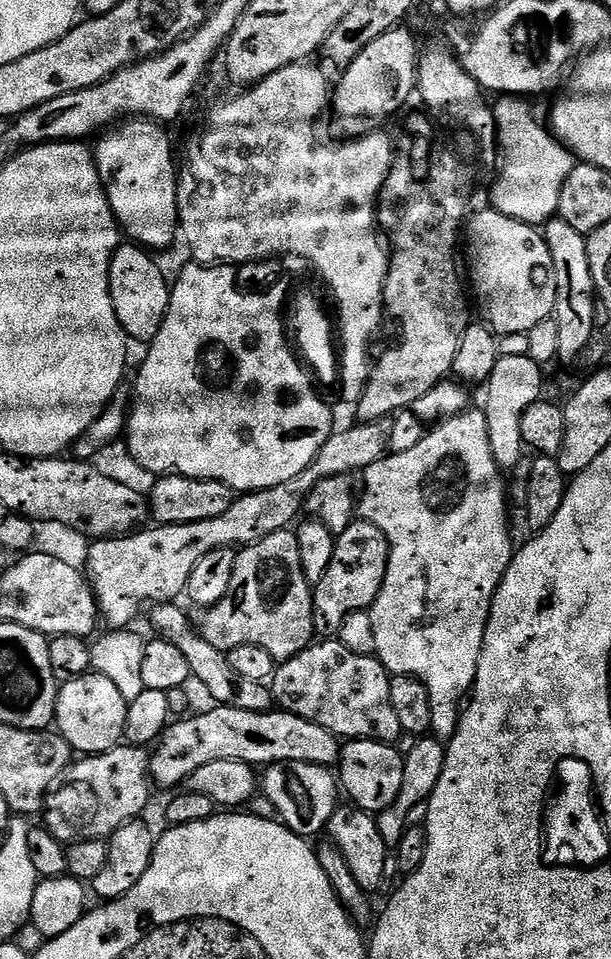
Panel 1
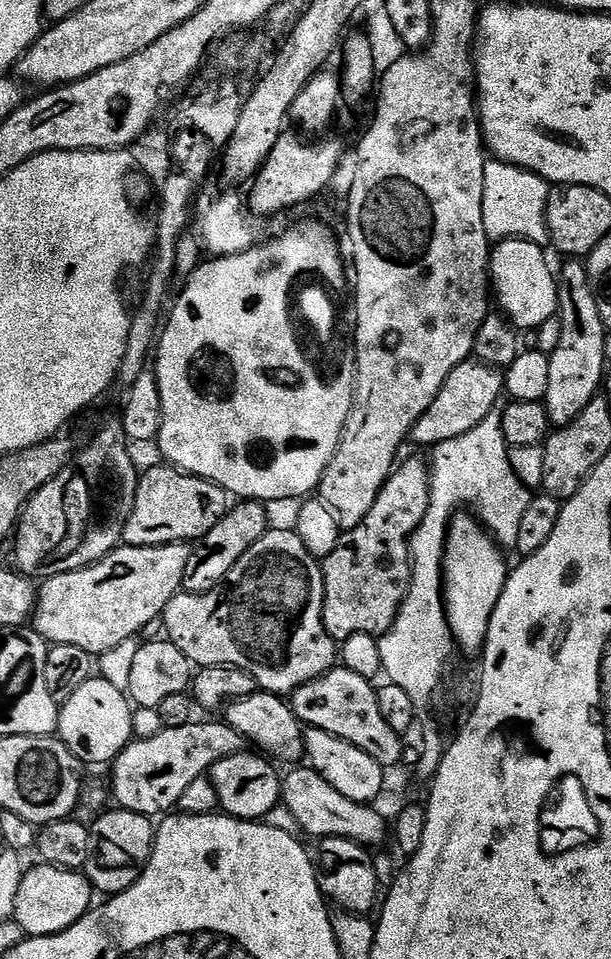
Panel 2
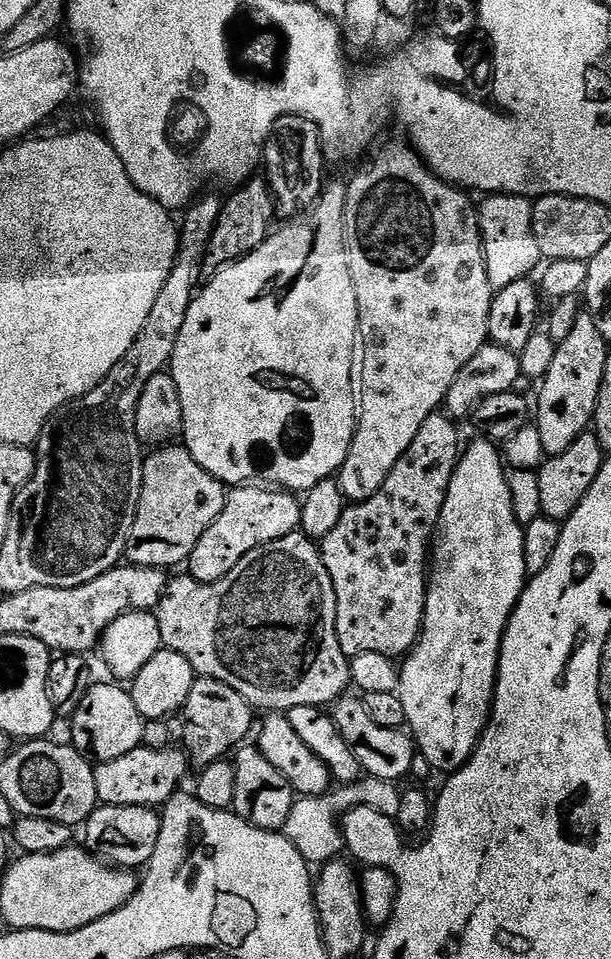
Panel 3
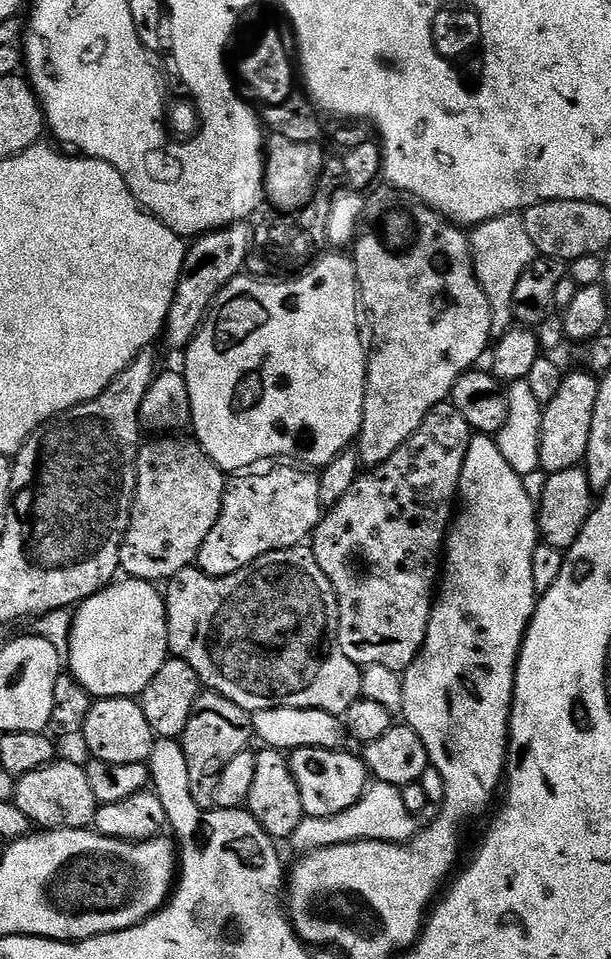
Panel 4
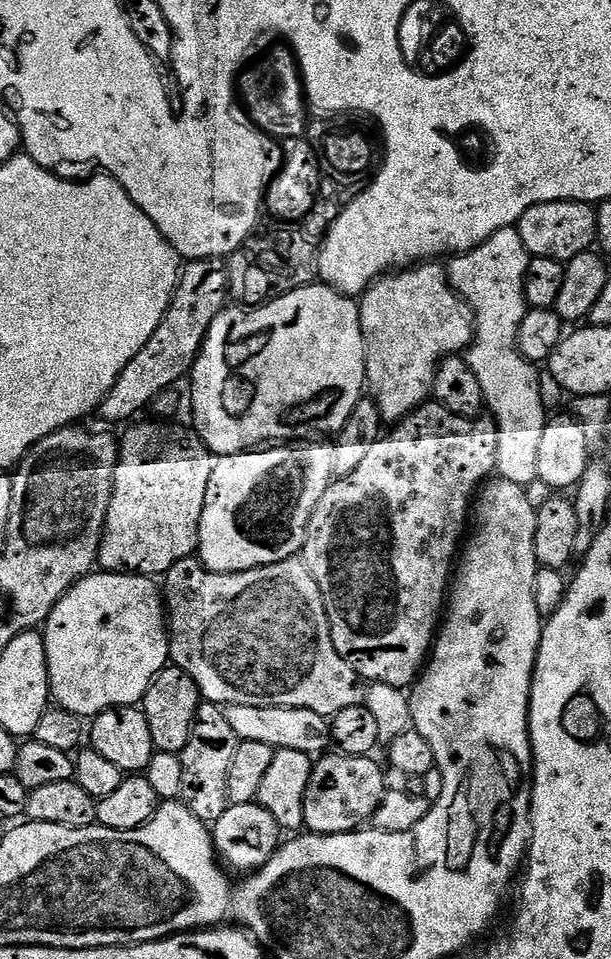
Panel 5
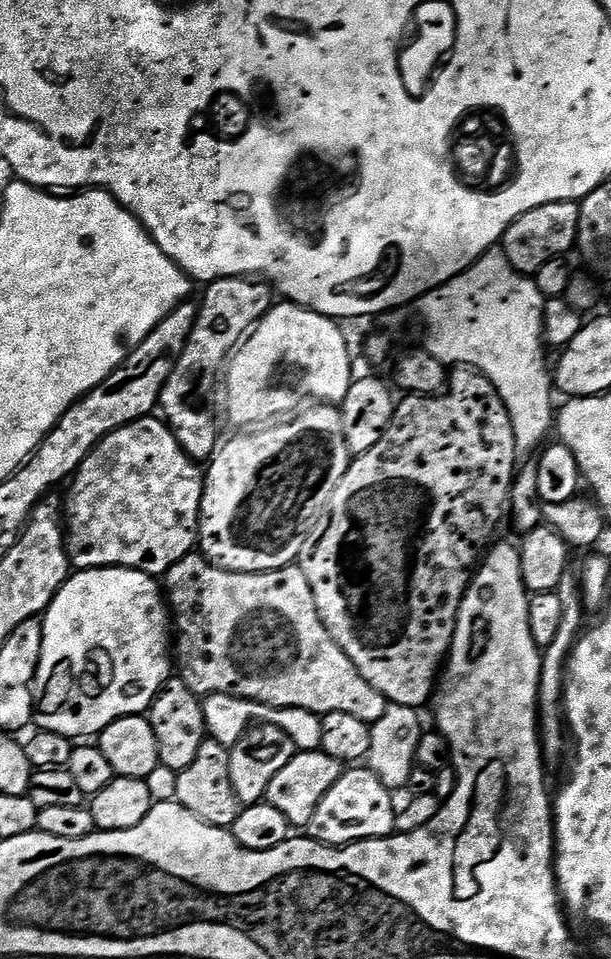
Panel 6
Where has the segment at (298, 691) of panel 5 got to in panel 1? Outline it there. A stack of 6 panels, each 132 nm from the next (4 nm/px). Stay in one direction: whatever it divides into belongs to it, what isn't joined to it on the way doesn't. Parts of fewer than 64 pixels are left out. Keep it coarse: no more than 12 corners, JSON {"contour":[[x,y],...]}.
{"contour":[[297,533],[236,552],[196,631],[276,662],[313,643]]}

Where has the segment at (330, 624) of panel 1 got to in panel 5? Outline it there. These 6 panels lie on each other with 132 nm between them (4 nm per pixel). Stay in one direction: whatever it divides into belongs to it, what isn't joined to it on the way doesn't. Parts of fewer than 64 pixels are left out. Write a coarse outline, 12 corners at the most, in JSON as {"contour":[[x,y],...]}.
{"contour":[[425,404],[314,510],[361,681],[416,683],[495,419]]}

